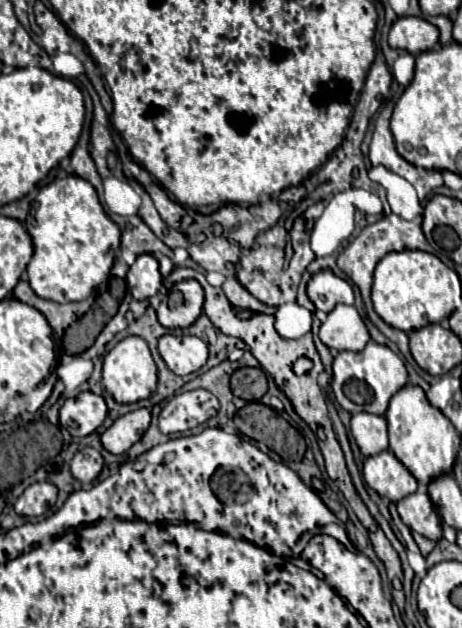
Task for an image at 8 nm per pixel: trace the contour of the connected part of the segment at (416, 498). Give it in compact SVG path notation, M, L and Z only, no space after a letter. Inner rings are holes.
M424 488L398 500L396 508L398 508L402 522L406 526L410 526L412 530L420 532L422 536L426 536L430 540L442 538L442 520L438 518L438 512L436 512L434 504L430 502Z

